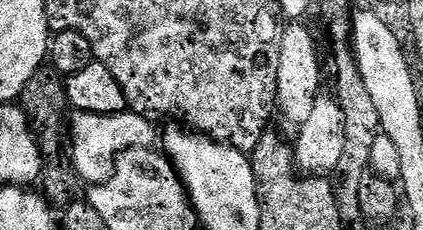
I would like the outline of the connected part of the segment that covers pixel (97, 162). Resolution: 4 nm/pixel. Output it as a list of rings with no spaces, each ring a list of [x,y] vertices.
[[[131,111],[114,115],[94,115],[93,113],[73,112],[70,117],[72,130],[72,162],[81,182],[102,185],[112,178],[116,170],[116,157],[122,151],[137,147],[152,147],[157,144],[158,133],[152,130],[153,122]]]

